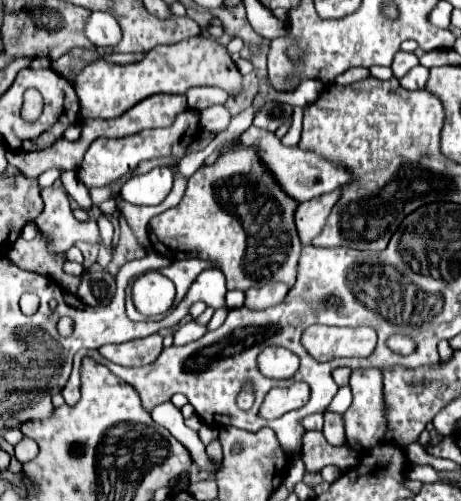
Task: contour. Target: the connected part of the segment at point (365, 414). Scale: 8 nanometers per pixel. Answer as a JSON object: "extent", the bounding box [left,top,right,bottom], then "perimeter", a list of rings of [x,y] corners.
{"extent":[343,369,389,449],"perimeter":[[[357,369],[351,373],[351,389],[353,389],[353,403],[343,413],[345,417],[345,431],[351,449],[371,449],[373,445],[381,443],[387,433],[387,413],[389,405],[383,393],[383,373],[379,369]]]}

